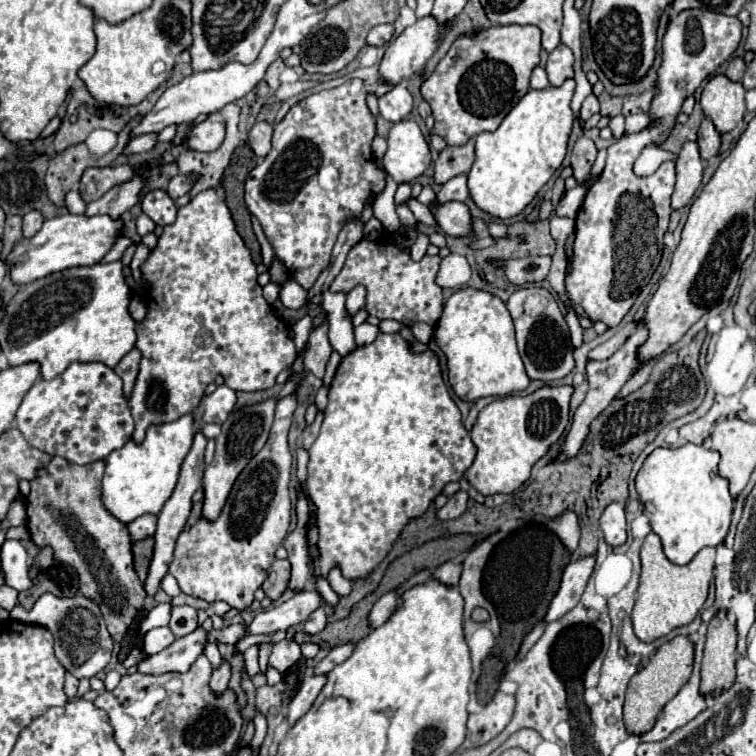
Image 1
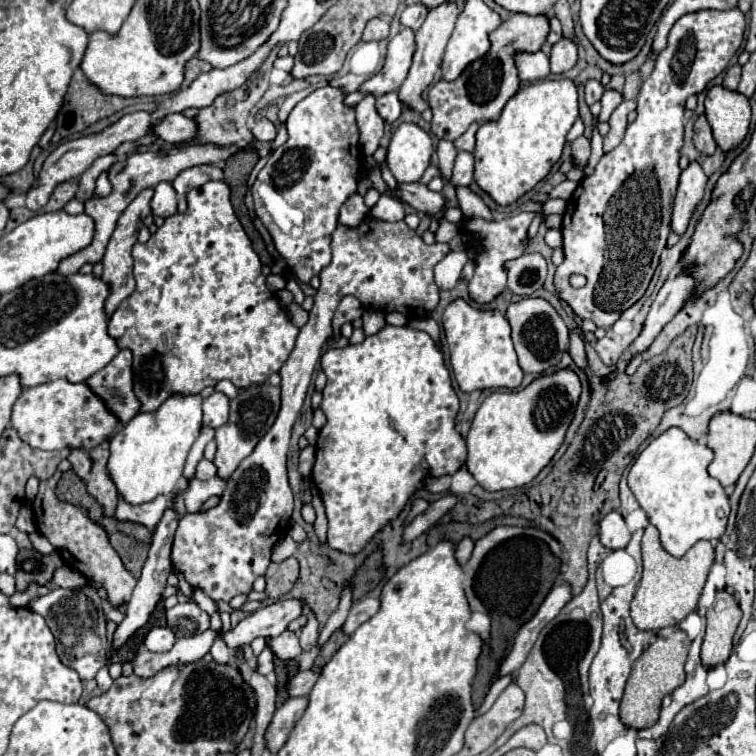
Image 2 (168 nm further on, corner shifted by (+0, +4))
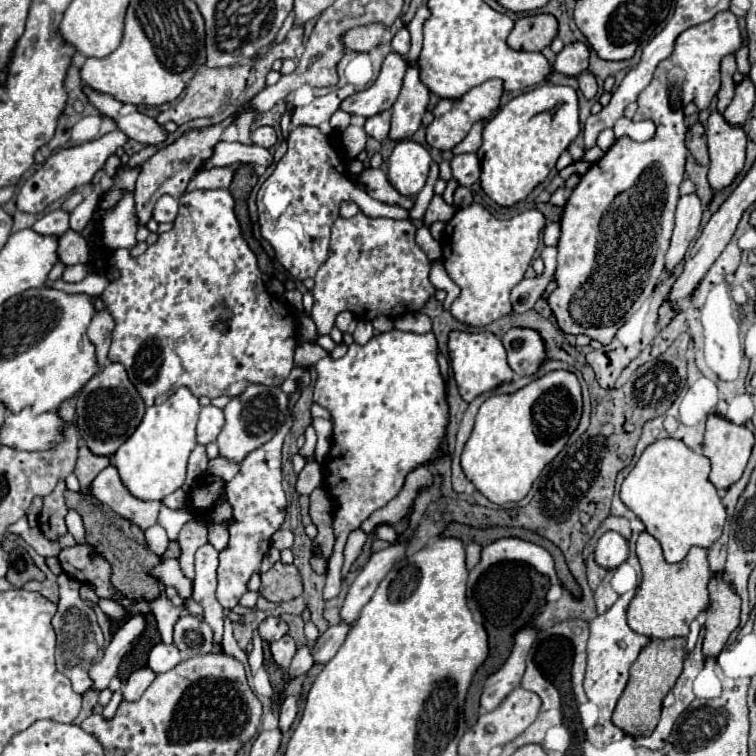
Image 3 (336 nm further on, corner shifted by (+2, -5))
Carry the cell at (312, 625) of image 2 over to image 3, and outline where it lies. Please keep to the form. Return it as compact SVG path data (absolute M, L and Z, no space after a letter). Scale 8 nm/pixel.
M302 647L298 649L298 653L292 659L292 665L288 667L288 677L298 677L298 675L306 675L308 669L312 667L312 657L310 657L310 649Z

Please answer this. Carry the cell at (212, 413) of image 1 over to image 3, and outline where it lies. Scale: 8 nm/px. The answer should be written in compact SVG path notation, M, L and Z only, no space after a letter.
M214 405L202 407L200 419L198 419L198 429L196 429L198 443L200 445L208 445L208 443L216 441L222 425L224 425L224 413L222 413L222 409L218 409Z

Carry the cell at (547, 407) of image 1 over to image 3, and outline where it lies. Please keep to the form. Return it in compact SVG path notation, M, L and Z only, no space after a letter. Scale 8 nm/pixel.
M550 371L514 393L490 395L478 409L474 431L460 457L464 475L492 503L524 499L542 469L562 451L580 415L582 393L572 371Z

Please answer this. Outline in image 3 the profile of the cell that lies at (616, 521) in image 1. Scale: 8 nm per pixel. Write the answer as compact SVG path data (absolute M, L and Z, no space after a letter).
M608 531L598 539L594 549L594 561L600 567L610 571L622 565L626 559L628 559L628 541L620 533Z

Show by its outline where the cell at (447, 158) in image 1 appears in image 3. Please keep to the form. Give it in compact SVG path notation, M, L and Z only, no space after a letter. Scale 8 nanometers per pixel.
M482 121L474 123L472 129L470 129L470 133L466 135L466 139L460 141L460 143L452 149L454 155L460 155L460 153L474 153L474 151L478 151L480 145L482 145L482 129L484 129L484 123L482 123Z

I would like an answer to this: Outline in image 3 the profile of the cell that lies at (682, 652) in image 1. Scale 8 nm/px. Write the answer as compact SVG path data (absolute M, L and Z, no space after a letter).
M684 637L652 639L640 651L638 659L630 667L630 679L628 679L628 685L626 685L626 689L624 689L622 697L618 699L618 705L612 713L612 723L632 737L650 735L660 719L662 699L674 687L678 675L682 673L684 657L686 657L686 639Z

